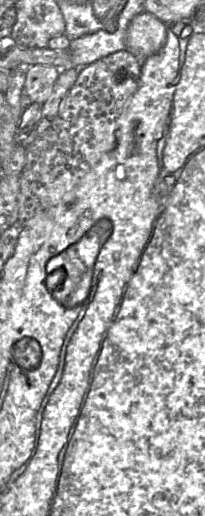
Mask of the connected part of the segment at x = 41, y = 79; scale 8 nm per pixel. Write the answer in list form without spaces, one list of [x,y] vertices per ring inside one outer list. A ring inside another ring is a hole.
[[[35,64],[25,67],[25,92],[32,102],[43,104],[51,95],[60,68],[53,65]]]

